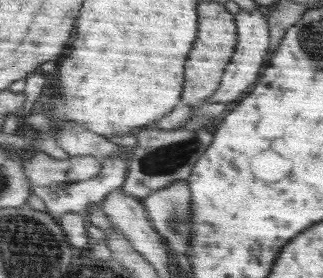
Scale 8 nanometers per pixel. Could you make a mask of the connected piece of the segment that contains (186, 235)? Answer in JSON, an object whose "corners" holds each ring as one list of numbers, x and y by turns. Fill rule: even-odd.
{"corners":[[175,181,163,189,153,191,149,197,141,199,152,227,162,236,172,256,176,253,186,255,190,241,191,227,191,189,188,182]]}

